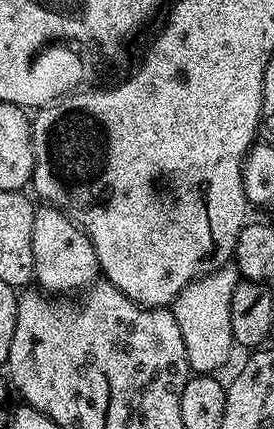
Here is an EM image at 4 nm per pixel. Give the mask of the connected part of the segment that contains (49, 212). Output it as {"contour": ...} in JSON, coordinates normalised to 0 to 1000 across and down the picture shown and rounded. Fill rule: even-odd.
{"contour":[[[168,478],[146,480],[120,506],[120,618],[124,657],[201,692],[255,690],[255,678],[299,681],[365,639],[354,590],[325,552],[237,494]]]}

